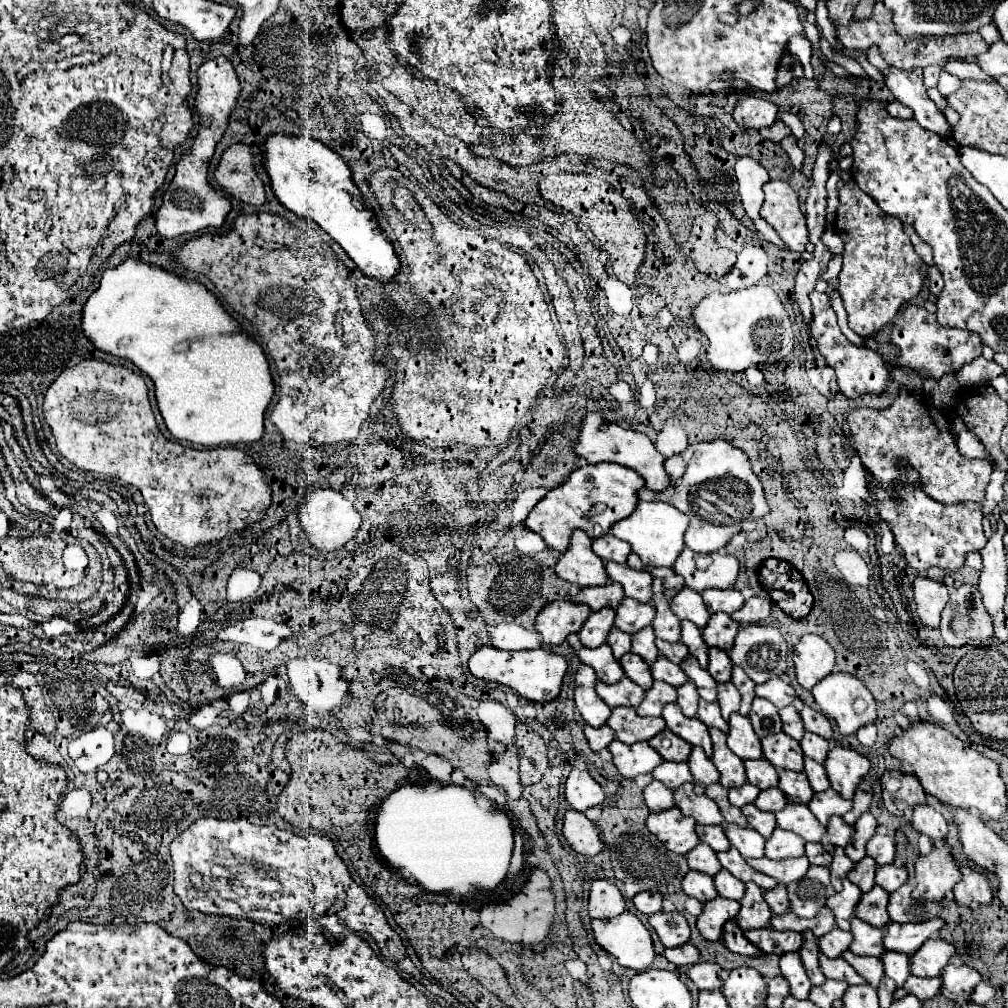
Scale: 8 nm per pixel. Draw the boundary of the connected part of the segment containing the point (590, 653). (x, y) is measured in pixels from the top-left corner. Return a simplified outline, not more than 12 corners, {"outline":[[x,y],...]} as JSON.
{"outline":[[577,634],[567,640],[583,664],[595,668],[601,682],[625,676],[611,646],[587,648]]}

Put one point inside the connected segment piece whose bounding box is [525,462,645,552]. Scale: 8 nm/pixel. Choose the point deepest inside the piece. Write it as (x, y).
(594, 497)

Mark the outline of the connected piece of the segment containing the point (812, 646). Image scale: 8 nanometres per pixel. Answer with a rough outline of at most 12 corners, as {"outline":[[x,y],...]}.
{"outline":[[817,634],[793,648],[797,682],[811,690],[835,666],[835,652]]}

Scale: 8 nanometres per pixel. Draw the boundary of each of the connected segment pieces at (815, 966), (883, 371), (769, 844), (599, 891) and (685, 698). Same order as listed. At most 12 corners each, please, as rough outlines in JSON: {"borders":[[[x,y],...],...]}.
{"borders":[[[809,930],[803,932],[799,954],[809,980],[825,982],[819,968],[819,942]],[[813,290],[809,326],[819,354],[849,398],[883,392],[889,370],[837,324],[827,294]],[[775,828],[765,842],[771,860],[799,858],[805,842],[795,832]],[[595,880],[589,894],[591,918],[625,912],[619,888]],[[687,682],[677,688],[677,704],[685,716],[697,714],[697,686]]]}

